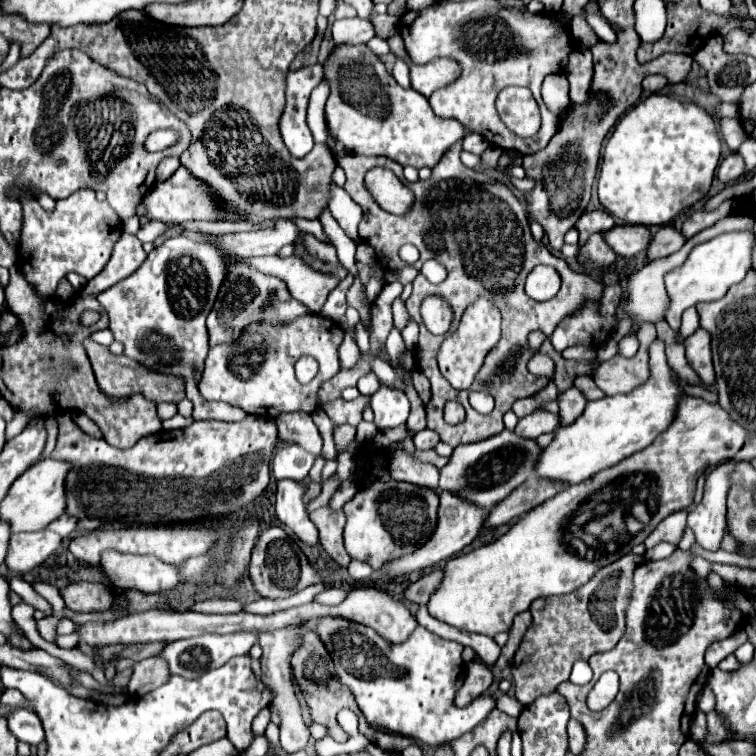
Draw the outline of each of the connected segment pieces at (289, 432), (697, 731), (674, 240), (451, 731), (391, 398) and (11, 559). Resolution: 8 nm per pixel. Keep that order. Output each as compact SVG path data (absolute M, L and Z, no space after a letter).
M302 411L282 413L276 419L276 426L280 440L294 442L314 453L316 460L310 470L310 476L314 482L320 482L320 472L324 466L324 458L320 456L323 440L318 428L312 422L311 415Z
M696 712L690 724L690 734L696 742L706 742L708 736L708 728L706 728L706 714L704 712Z
M664 226L652 236L644 262L648 264L648 262L658 260L658 258L668 258L670 254L678 252L684 246L684 242L686 242L686 238L678 230L674 230L672 226Z
M326 616L326 620L316 620L316 632L320 638L324 638L324 644L334 660L340 680L352 688L362 714L368 718L368 722L372 726L384 728L392 734L402 734L402 736L414 738L418 744L440 746L440 744L456 740L456 736L462 736L464 732L472 730L480 720L484 720L484 716L488 716L490 710L494 710L494 700L490 696L480 696L464 708L454 706L454 696L464 682L464 662L460 656L464 646L444 640L444 638L432 634L424 626L418 626L412 632L412 636L402 644L384 642L368 626L360 626L360 624L352 624L350 620L328 618L328 616Z
M384 386L370 396L370 406L374 410L374 424L378 430L404 424L410 412L410 402L402 390L390 390Z
M52 530L12 534L8 540L8 552L4 564L14 574L32 572L44 560L48 560L60 548L62 538Z

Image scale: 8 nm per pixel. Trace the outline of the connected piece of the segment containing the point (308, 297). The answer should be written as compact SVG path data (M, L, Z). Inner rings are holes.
M238 256L238 262L244 262L252 268L256 268L262 274L276 276L288 284L288 290L292 296L306 304L312 312L320 312L324 306L328 294L338 286L338 278L330 274L320 274L306 266L300 258L278 258L278 256L262 256L262 258L242 258Z

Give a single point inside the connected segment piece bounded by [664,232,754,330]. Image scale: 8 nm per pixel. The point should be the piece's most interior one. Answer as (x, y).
(712, 267)

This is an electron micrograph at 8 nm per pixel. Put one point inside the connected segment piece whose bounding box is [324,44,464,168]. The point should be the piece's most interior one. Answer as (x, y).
(377, 117)

